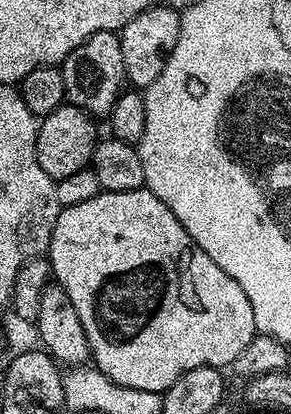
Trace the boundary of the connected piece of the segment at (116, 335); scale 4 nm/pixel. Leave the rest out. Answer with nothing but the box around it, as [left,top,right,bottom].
[47,187,257,394]

